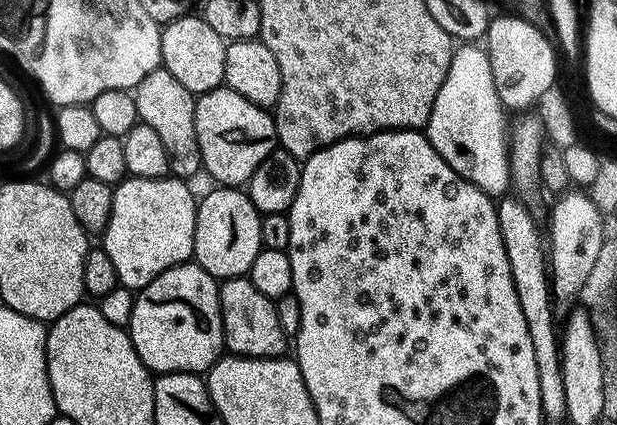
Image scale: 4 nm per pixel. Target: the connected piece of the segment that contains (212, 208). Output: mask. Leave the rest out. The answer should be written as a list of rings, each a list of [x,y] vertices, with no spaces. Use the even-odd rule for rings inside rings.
[[[212,187],[196,206],[192,248],[195,264],[217,279],[244,277],[262,248],[261,218],[247,192],[236,187]]]

